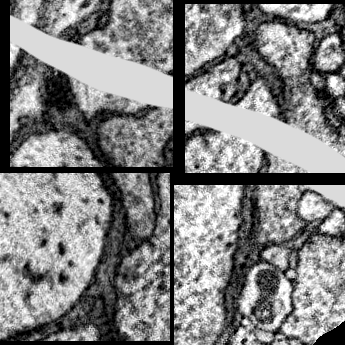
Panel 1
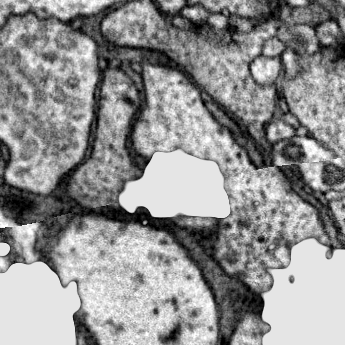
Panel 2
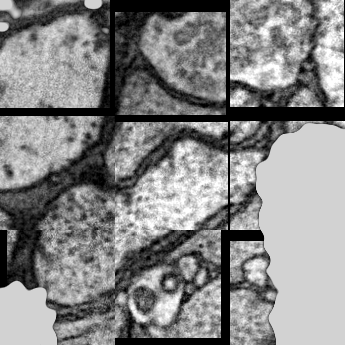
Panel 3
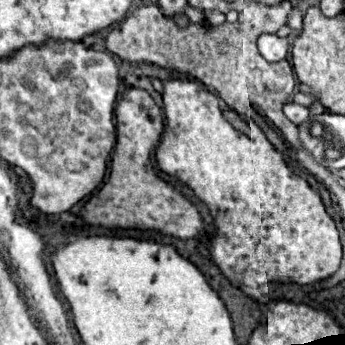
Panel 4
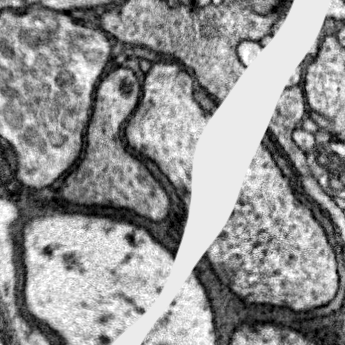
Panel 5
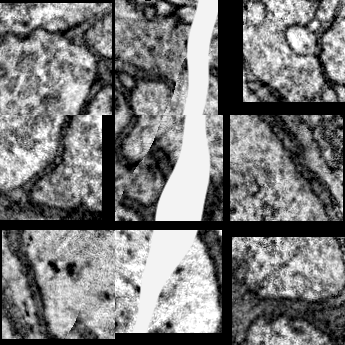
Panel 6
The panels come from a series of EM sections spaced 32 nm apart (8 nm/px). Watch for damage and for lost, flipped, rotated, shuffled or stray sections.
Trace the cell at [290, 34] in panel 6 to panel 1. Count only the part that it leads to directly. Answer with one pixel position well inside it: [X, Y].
[313, 207]

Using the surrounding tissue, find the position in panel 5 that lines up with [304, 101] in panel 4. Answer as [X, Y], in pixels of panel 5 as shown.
[311, 127]

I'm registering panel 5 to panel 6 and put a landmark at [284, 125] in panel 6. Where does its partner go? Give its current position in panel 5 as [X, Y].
[283, 152]

